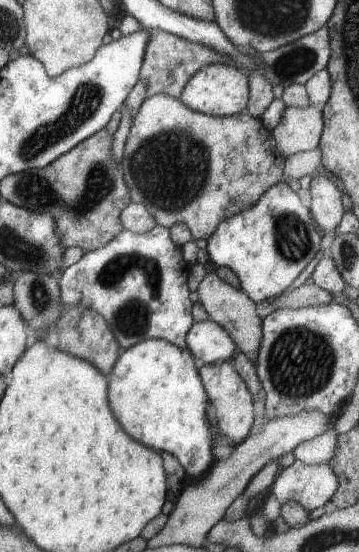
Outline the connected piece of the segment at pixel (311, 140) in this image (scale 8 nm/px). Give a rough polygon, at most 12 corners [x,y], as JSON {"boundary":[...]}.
{"boundary":[[286,106],[271,132],[286,158],[319,146],[321,106]]}

